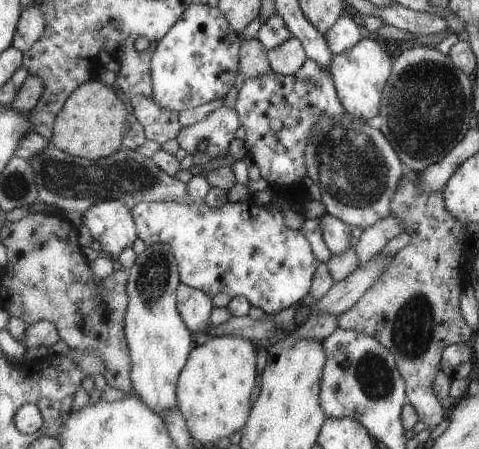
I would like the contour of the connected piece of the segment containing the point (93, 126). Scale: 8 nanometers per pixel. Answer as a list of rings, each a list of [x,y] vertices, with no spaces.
[[[89,80],[88,83],[76,88],[57,112],[53,120],[52,136],[47,141],[47,146],[89,161],[104,159],[116,150],[120,150],[124,120],[126,120],[126,108],[114,96],[114,91],[102,83]]]

